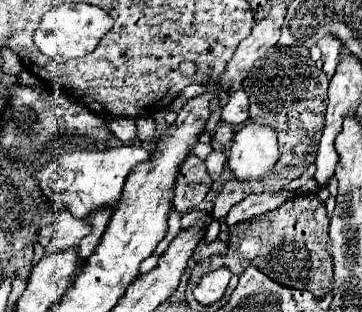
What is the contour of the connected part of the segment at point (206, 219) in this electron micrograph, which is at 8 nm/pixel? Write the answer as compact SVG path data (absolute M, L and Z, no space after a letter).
M190 210L182 216L182 230L194 226L194 224L200 224L202 228L208 228L208 224L212 222L212 214L206 212L206 210Z

